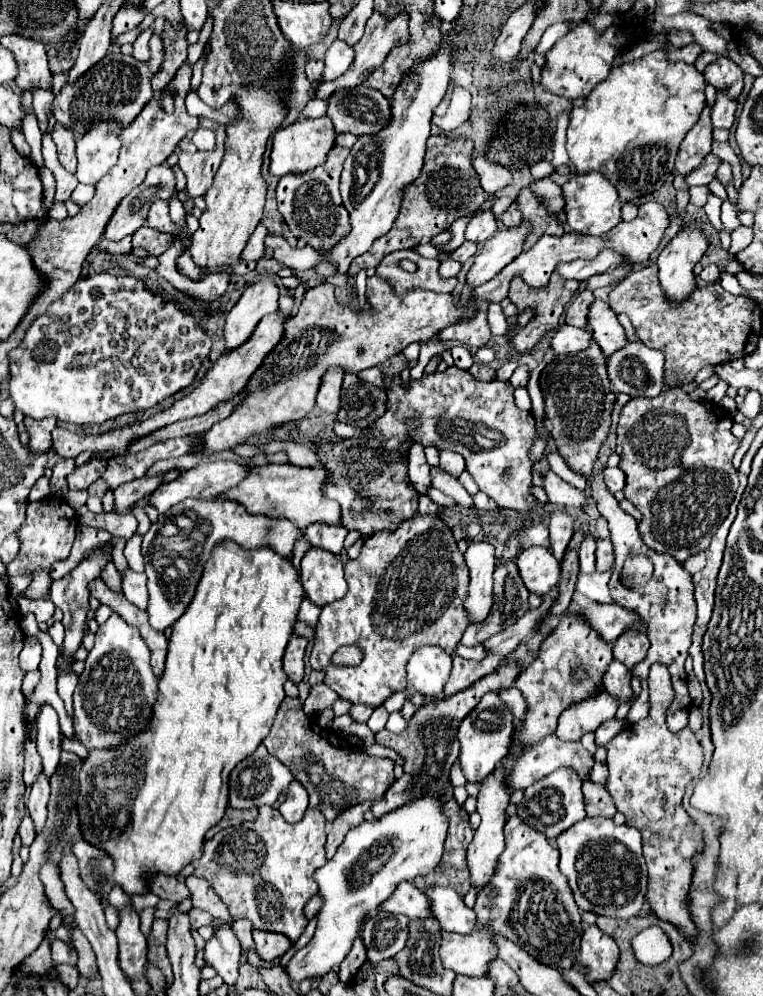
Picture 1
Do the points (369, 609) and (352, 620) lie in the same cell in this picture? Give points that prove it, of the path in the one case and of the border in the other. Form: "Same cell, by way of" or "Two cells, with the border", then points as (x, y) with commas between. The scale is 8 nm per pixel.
Same cell, by way of (358, 612)

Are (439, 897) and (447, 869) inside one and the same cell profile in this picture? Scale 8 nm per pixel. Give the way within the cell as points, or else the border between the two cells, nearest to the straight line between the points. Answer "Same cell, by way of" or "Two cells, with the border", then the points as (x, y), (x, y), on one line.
Two cells, with the border (423, 890), (425, 890), (427, 887), (448, 887), (452, 888), (452, 890), (455, 890), (463, 899)

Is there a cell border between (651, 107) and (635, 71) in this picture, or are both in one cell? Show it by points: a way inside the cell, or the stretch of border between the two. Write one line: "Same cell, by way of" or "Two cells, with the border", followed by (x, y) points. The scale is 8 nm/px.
Same cell, by way of (644, 88)

